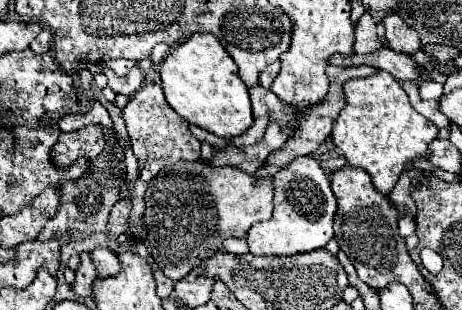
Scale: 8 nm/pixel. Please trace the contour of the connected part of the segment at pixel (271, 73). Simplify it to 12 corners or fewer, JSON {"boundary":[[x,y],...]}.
{"boundary":[[274,62],[258,76],[264,88],[272,84],[272,80],[280,72],[280,64]]}

